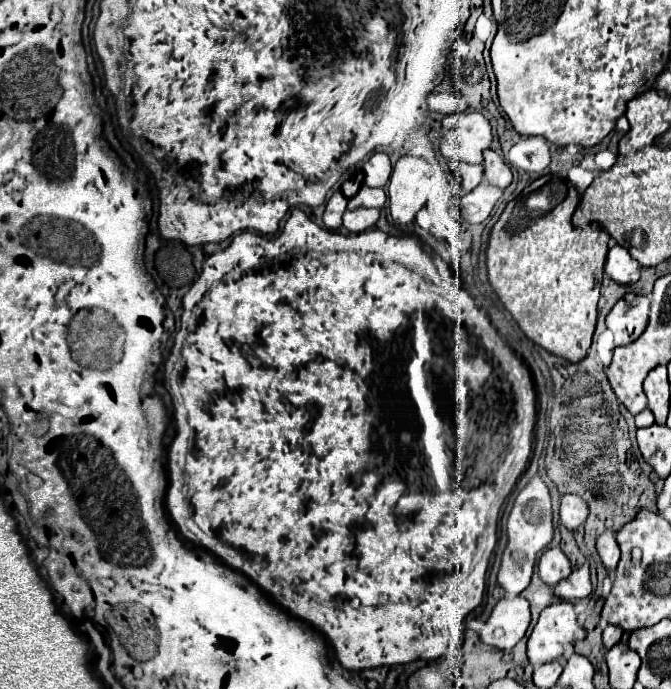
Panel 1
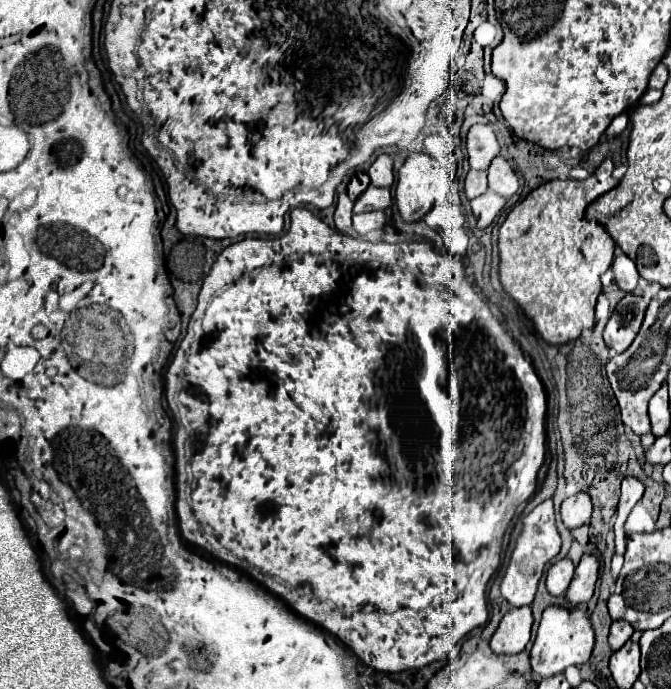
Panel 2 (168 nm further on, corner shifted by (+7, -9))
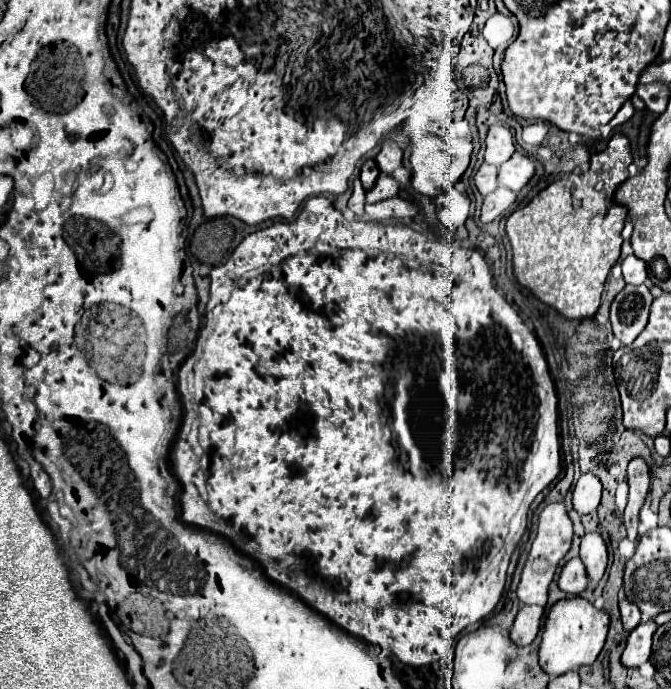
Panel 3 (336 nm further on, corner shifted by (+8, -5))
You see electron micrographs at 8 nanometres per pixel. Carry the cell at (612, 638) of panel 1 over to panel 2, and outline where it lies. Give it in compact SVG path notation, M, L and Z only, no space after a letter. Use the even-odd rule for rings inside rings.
M622 619L614 621L612 629L610 629L610 637L608 637L612 651L618 651L632 637L632 633L634 633L634 627L630 627L630 623L626 623Z

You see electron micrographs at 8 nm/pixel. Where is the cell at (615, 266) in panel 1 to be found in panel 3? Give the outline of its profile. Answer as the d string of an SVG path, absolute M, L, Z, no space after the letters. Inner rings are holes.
M627 255L621 261L621 267L623 267L623 279L629 285L641 285L647 277L647 265L641 259L637 259L635 255Z

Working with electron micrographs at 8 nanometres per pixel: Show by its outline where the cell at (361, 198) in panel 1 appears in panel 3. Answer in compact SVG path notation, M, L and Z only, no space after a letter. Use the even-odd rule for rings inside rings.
M379 175L373 189L367 191L365 203L379 203L379 201L391 199L397 195L397 191L399 191L399 183L391 175Z

